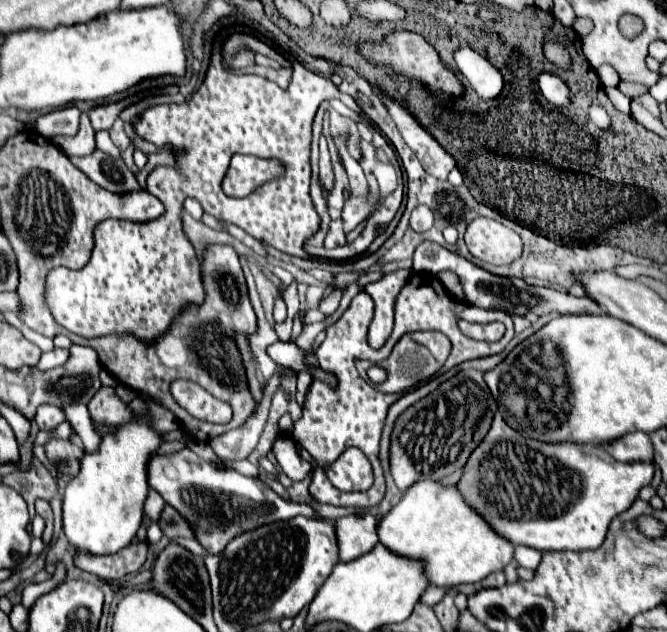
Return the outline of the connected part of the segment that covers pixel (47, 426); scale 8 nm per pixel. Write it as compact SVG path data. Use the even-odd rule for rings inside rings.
M42 405L36 413L36 423L42 431L52 431L58 425L58 419L64 419L64 413L56 405Z

